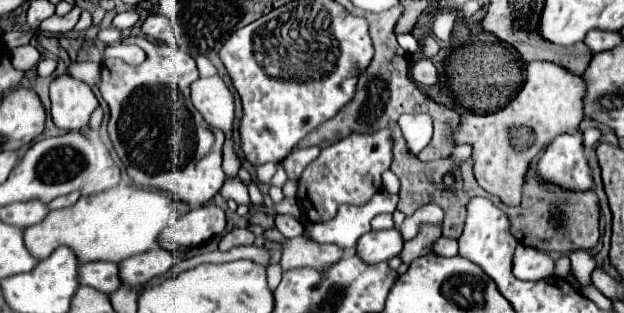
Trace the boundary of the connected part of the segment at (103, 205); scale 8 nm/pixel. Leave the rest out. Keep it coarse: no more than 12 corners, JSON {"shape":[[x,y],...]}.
{"shape":[[119,184],[51,210],[23,238],[81,264],[155,248],[173,194]]}

